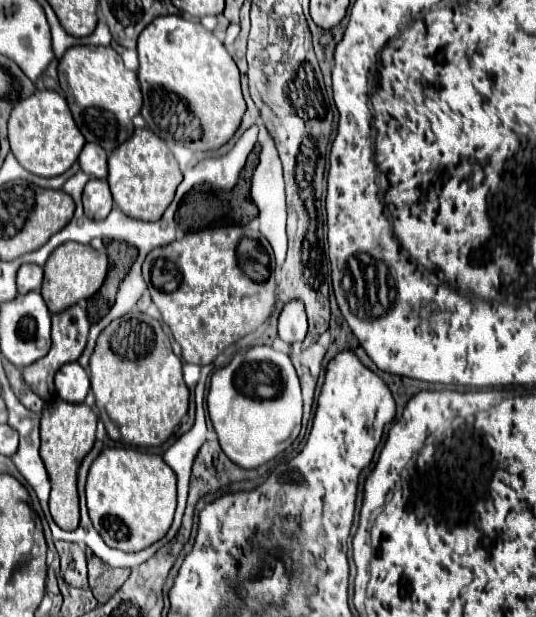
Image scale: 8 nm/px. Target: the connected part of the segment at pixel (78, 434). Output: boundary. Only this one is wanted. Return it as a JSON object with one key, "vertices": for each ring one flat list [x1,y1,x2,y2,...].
{"vertices":[[54,398,50,406,42,410,42,460,50,474,52,494,50,494,50,512,54,522,64,530,76,530,80,524,80,506,78,506,78,488,76,474,84,456,92,450,96,442,96,414,86,404,68,404,60,398]]}

